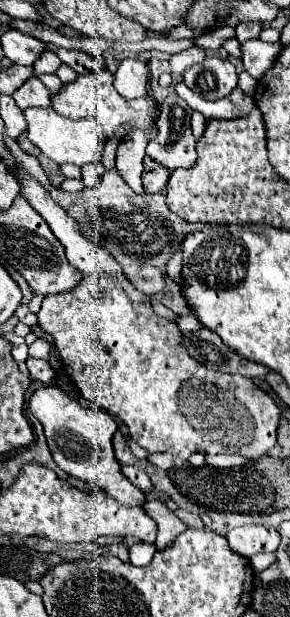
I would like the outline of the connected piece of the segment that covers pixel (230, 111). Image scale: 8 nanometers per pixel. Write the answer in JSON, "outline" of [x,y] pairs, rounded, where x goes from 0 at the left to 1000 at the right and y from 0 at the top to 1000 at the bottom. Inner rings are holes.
{"outline":[[[617,133],[603,136],[603,149],[666,175],[666,178],[686,178],[707,191],[831,191],[845,185],[866,182],[866,175],[879,175],[879,165],[866,156],[838,152],[831,143],[810,143],[790,156],[762,159],[762,162],[741,162],[741,165],[721,165],[693,156],[679,156],[672,149],[659,149],[638,133]]]}

